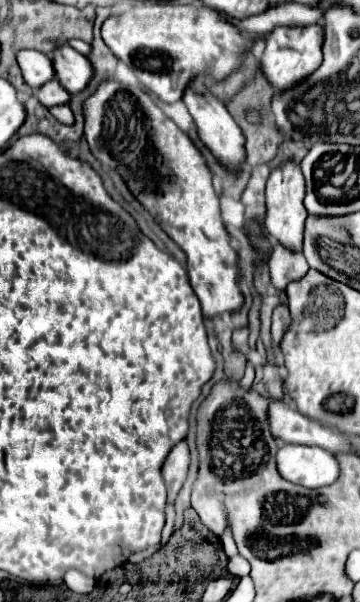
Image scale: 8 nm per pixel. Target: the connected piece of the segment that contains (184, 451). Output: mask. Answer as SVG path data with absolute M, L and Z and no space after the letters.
M180 440L168 454L164 468L162 468L162 476L164 476L166 488L168 488L170 502L174 502L176 494L180 492L180 488L186 480L186 474L188 474L188 466L190 466L190 450L188 450L186 440Z

